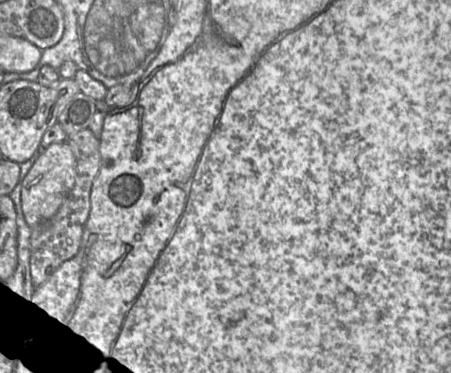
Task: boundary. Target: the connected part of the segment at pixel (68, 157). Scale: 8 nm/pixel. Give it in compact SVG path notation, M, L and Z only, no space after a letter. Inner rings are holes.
M55 143L45 148L21 180L21 208L31 230L50 219L63 204L76 180L76 160L70 146Z

